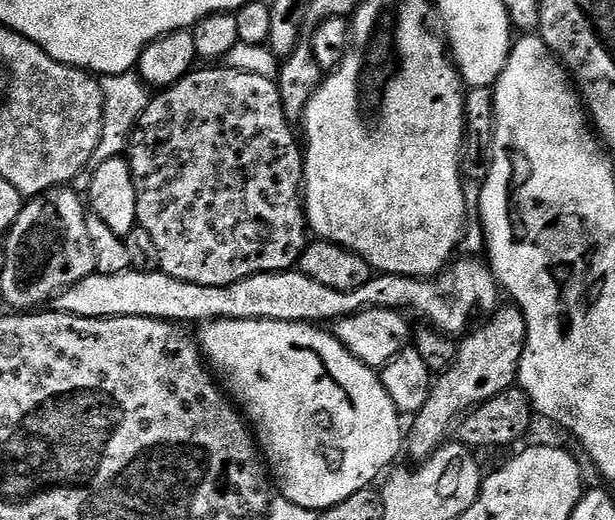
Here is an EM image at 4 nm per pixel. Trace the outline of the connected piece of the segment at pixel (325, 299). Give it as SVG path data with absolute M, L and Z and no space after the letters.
M465 256L462 259L462 262L454 261L436 280L378 273L369 278L363 288L355 288L351 292L327 288L327 284L319 284L319 280L311 280L311 276L293 270L282 270L279 274L256 274L226 286L200 286L169 274L139 272L132 268L122 274L94 272L58 294L55 306L62 314L84 318L164 318L166 322L174 324L204 324L215 318L262 318L276 322L332 324L338 318L378 306L402 312L414 310L429 321L426 323L430 327L440 330L442 334L461 336L470 329L469 317L473 313L488 316L499 306L497 277L488 261L477 256Z

